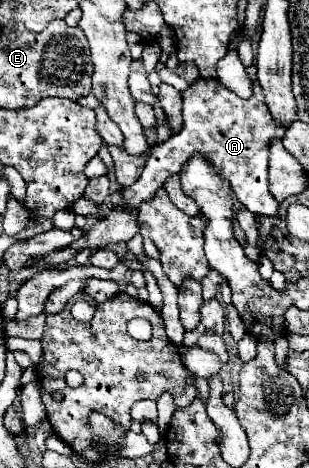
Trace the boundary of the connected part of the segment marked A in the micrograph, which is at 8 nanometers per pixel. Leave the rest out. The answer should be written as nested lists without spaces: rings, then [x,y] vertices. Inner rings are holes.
[[[248,67],[248,73],[254,79],[254,93],[250,99],[240,99],[222,83],[214,79],[198,79],[190,85],[190,89],[184,91],[184,127],[180,133],[172,135],[168,141],[158,143],[150,149],[150,157],[146,161],[146,167],[140,175],[140,179],[126,187],[122,191],[122,203],[116,205],[106,217],[102,217],[98,223],[94,223],[88,233],[82,235],[82,239],[72,241],[70,247],[64,247],[62,251],[48,253],[38,259],[30,259],[28,267],[48,267],[56,269],[68,261],[74,259],[76,253],[82,249],[100,249],[110,243],[126,243],[138,233],[138,207],[144,201],[150,201],[156,197],[156,191],[166,183],[168,177],[176,175],[186,159],[194,155],[194,151],[206,155],[214,169],[230,181],[232,191],[236,193],[236,199],[246,207],[250,213],[258,215],[274,215],[278,211],[276,199],[268,191],[268,175],[266,175],[266,163],[268,163],[268,149],[270,139],[282,139],[286,129],[278,127],[274,119],[270,117],[270,111],[264,103],[262,89],[256,83],[256,67]]]

